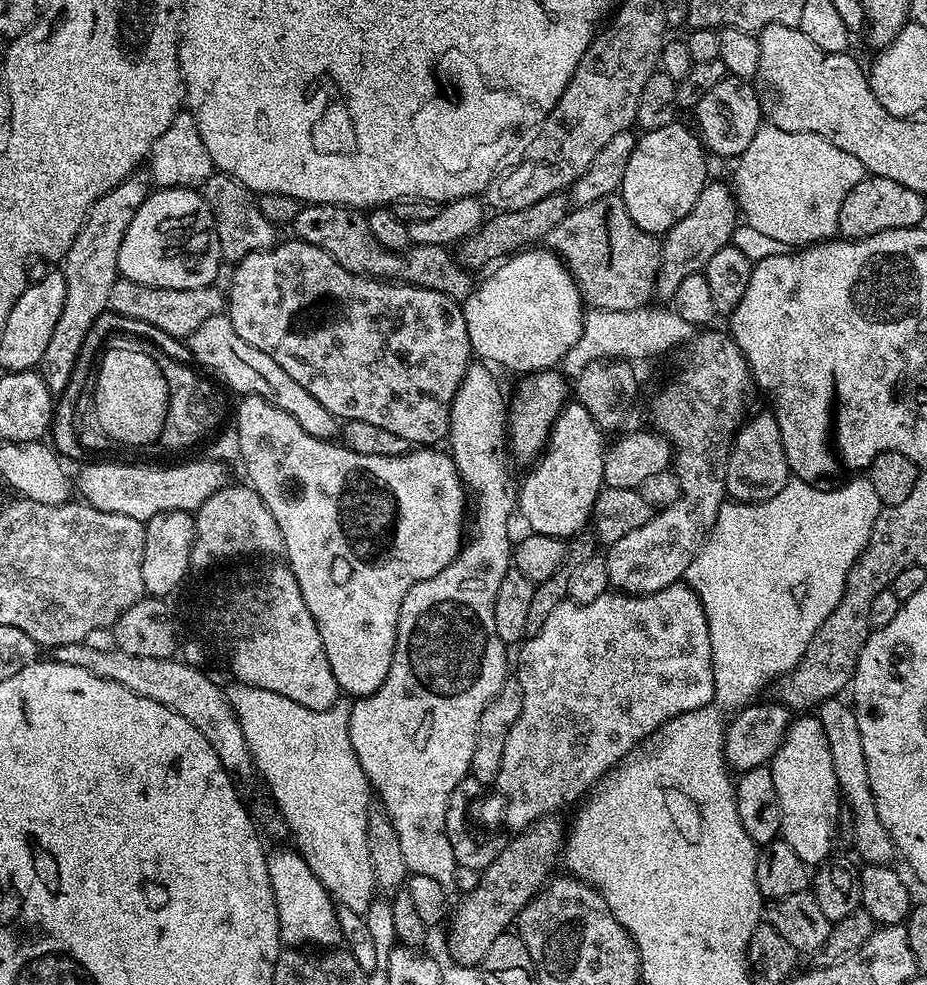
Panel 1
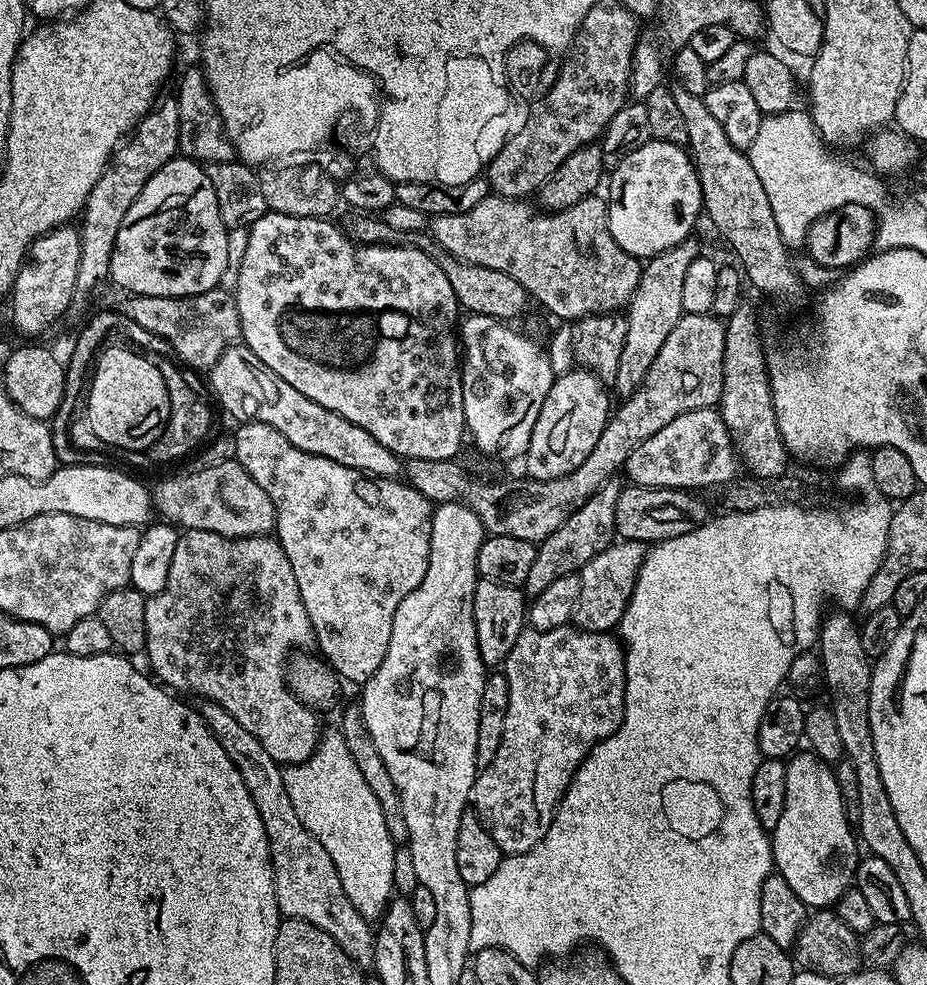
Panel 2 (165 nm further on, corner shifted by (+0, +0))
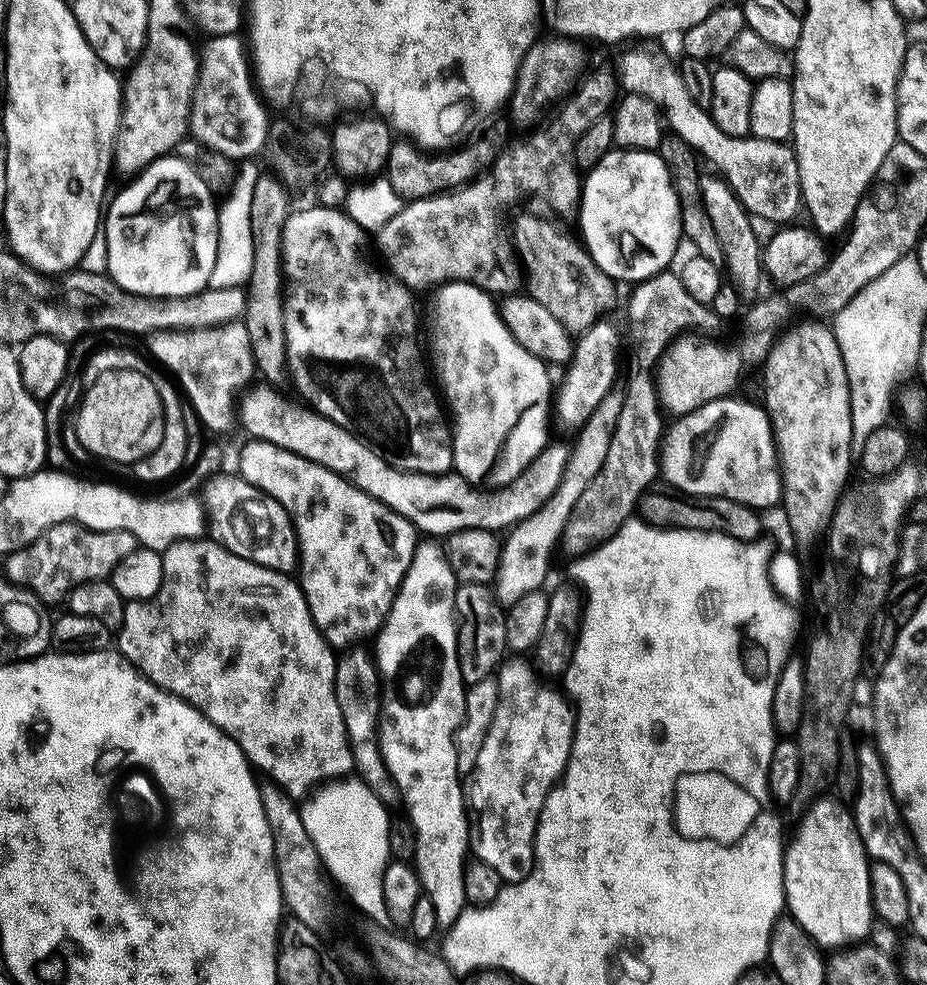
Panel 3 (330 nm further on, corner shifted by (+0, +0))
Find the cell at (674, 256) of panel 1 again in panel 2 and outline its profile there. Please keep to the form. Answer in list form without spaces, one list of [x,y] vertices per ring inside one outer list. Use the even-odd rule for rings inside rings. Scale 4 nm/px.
[[[692,238],[683,240],[678,246],[651,257],[641,267],[640,281],[632,299],[626,305],[626,346],[622,346],[622,359],[618,362],[618,374],[614,381],[620,398],[632,396],[634,390],[642,386],[646,374],[650,374],[650,366],[654,366],[654,358],[658,358],[658,350],[662,350],[662,345],[670,335],[670,330],[674,330],[680,317],[685,315],[682,306],[682,285],[686,279],[686,269],[702,252],[702,248],[694,241],[696,240]]]

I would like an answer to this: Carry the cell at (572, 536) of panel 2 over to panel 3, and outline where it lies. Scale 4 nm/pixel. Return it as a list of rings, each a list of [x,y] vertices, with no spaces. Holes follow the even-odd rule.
[[[675,271],[659,272],[657,276],[639,281],[633,288],[636,289],[628,300],[628,320],[640,326],[642,330],[638,356],[640,369],[633,374],[624,392],[622,414],[619,415],[614,438],[610,438],[606,462],[602,462],[602,470],[598,470],[594,482],[590,482],[590,486],[586,486],[585,492],[582,493],[582,498],[578,498],[566,522],[566,530],[562,534],[559,547],[562,552],[564,548],[569,558],[579,558],[592,549],[599,548],[626,521],[633,519],[640,497],[653,487],[652,479],[657,479],[658,476],[658,457],[662,443],[662,409],[656,399],[653,369],[677,336],[685,330],[708,330],[708,327],[718,320],[709,305],[700,304],[694,298],[690,298],[690,294],[686,294],[686,286],[682,286]]]

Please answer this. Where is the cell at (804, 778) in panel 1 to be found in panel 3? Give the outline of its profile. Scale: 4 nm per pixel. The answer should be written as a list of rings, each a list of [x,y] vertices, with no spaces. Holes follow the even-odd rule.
[[[828,794],[821,795],[803,809],[805,810],[804,817],[801,818],[800,825],[796,828],[796,833],[793,836],[791,833],[790,839],[787,841],[784,850],[784,903],[792,919],[799,922],[802,930],[806,930],[806,934],[810,934],[810,938],[815,944],[820,945],[821,949],[824,950],[838,950],[843,946],[852,946],[857,942],[868,940],[868,932],[872,928],[874,913],[872,899],[870,898],[870,874],[868,873],[870,857],[864,848],[862,838],[858,834],[858,826],[856,825],[853,809],[849,805],[847,808],[840,800],[831,800],[829,796]]]

